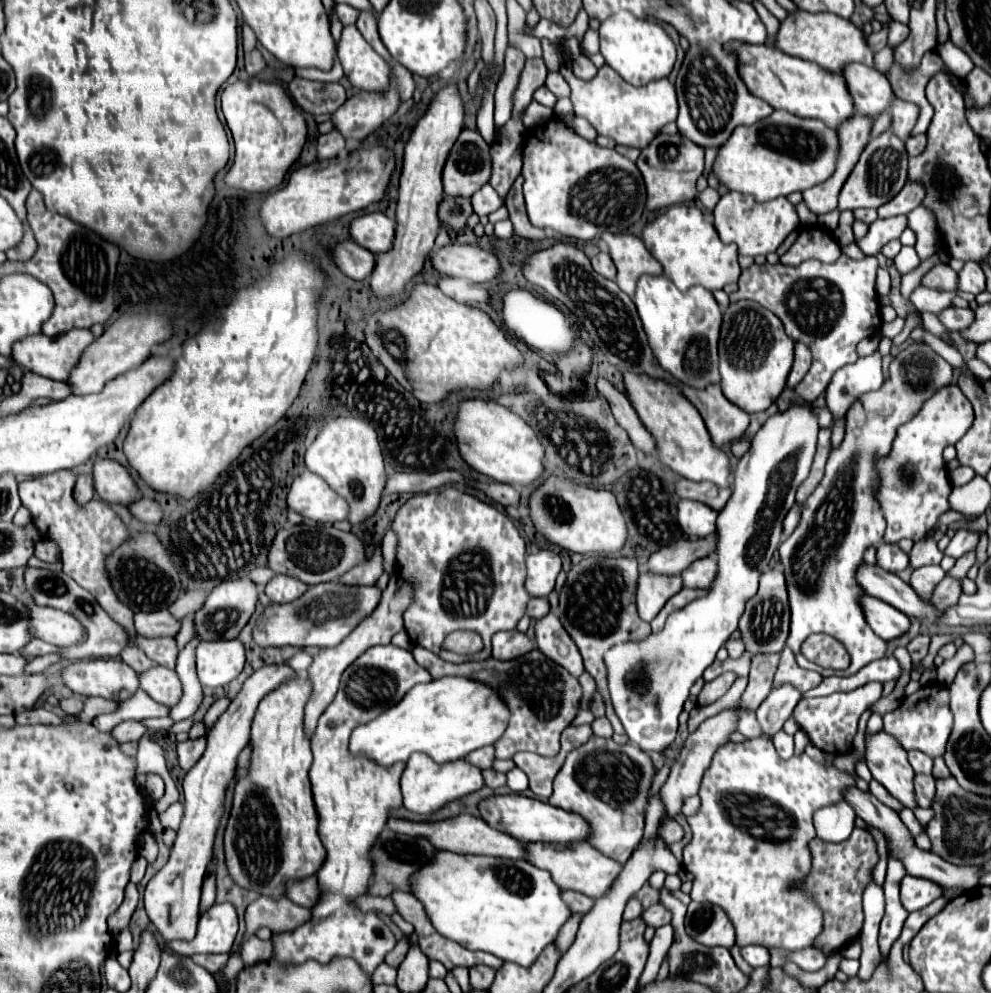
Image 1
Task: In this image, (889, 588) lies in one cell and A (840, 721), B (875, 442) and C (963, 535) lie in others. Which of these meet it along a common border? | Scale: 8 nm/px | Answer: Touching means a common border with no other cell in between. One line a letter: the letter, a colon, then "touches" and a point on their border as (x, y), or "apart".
A: apart
B: touches (858, 581)
C: apart

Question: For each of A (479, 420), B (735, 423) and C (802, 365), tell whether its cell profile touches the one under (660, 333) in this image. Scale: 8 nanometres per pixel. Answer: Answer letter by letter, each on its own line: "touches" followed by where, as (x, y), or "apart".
A: apart
B: touches (698, 388)
C: apart

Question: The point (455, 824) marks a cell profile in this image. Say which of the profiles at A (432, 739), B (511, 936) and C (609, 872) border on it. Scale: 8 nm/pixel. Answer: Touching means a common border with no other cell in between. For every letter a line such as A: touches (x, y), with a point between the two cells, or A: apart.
A: apart
B: touches (481, 854)
C: touches (525, 850)

